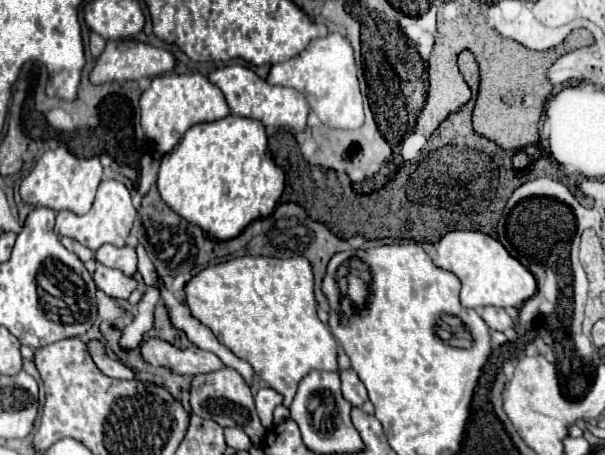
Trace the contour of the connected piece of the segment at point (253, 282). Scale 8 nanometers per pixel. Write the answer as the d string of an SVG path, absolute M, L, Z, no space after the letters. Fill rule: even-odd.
M236 257L214 267L206 267L202 273L190 279L186 285L186 295L186 305L190 307L192 315L204 323L236 357L248 361L254 373L282 395L282 403L286 407L294 399L298 381L306 373L314 369L338 371L338 343L330 329L316 315L314 273L306 257Z

